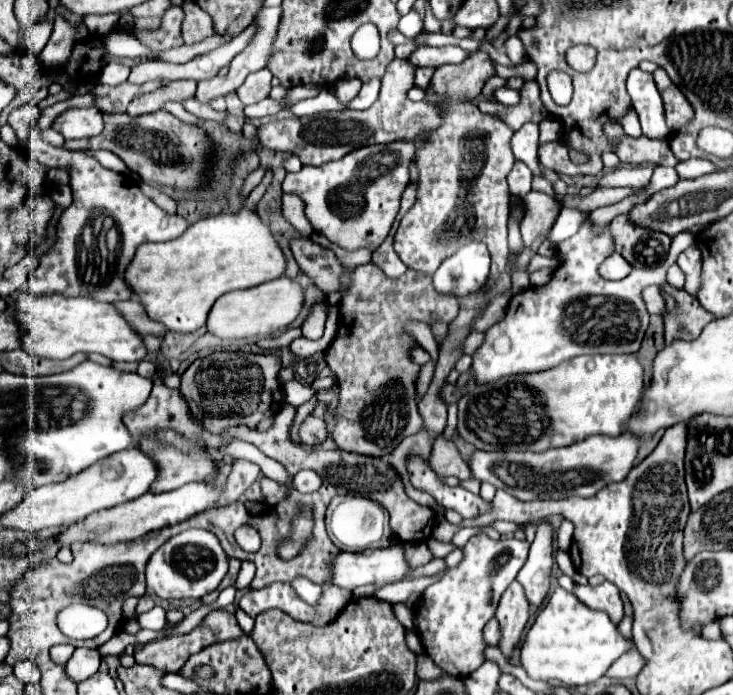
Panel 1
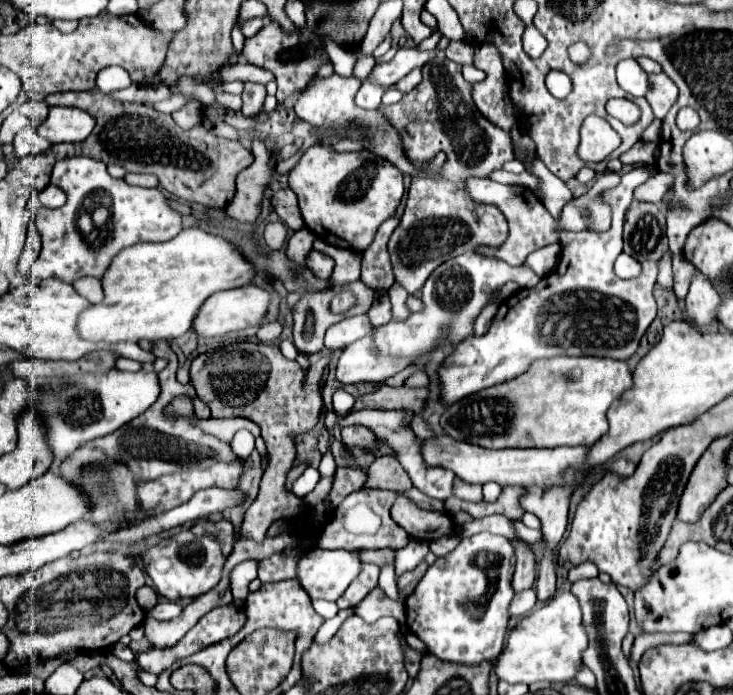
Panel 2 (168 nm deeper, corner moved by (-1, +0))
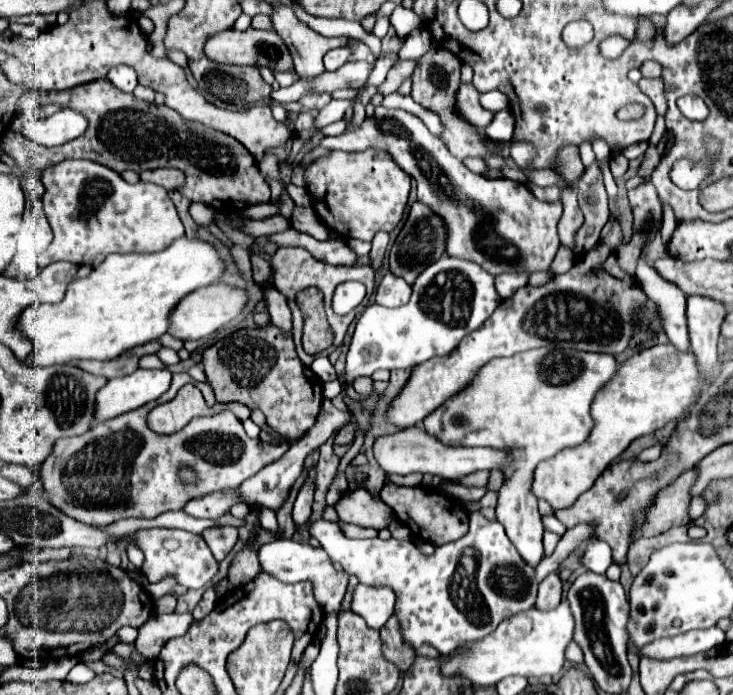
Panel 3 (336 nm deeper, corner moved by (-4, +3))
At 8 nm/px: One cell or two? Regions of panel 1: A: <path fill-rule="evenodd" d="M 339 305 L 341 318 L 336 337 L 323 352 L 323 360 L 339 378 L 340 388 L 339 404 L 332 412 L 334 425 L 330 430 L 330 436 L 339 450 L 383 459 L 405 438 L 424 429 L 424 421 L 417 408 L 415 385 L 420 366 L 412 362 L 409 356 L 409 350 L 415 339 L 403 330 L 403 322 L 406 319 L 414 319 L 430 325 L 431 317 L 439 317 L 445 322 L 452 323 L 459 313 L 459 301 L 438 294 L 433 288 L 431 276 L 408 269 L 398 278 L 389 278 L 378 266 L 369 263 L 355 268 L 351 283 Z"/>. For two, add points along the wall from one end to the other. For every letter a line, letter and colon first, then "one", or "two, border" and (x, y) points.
A: one

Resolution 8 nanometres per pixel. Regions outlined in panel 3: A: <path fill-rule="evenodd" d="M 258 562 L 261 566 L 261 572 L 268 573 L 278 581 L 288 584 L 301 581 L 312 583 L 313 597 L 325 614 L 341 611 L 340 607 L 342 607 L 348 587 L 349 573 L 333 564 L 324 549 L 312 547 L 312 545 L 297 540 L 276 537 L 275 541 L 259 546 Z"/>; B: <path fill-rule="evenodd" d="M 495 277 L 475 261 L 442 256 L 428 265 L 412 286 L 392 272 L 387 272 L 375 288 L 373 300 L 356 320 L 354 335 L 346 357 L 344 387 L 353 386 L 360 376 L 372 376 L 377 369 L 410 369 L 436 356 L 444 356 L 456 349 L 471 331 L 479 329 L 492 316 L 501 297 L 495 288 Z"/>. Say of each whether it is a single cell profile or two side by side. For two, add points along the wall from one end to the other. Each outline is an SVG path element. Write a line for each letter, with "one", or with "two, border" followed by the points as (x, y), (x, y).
A: one
B: two, border (412, 286), (409, 298), (399, 306), (388, 307), (373, 301)

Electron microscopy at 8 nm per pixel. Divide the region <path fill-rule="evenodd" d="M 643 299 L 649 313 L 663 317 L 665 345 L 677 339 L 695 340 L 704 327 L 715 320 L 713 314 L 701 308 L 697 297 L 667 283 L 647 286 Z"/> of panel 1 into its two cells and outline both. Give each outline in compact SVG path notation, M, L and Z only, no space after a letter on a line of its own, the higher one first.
M663 283L661 289L667 311L663 317L665 345L677 339L692 341L700 336L704 327L715 316L701 308L697 297L689 296L684 289Z
M651 285L643 291L644 303L649 313L664 317L667 311L661 285Z

